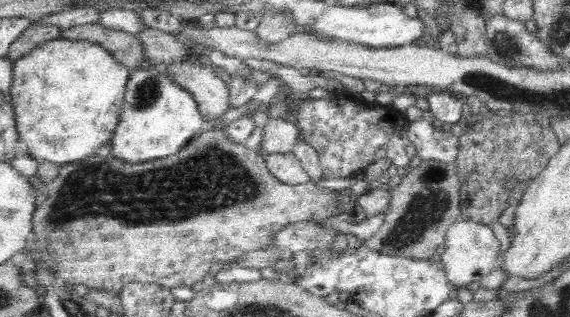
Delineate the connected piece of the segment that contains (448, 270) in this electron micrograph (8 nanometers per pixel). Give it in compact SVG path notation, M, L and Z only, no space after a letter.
M459 219L446 232L444 252L438 256L442 262L446 277L458 289L469 286L471 282L479 282L493 270L499 268L500 243L488 224Z

